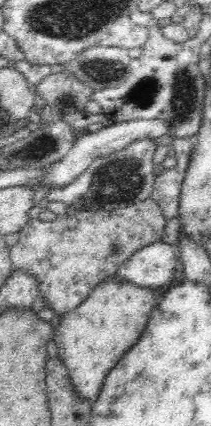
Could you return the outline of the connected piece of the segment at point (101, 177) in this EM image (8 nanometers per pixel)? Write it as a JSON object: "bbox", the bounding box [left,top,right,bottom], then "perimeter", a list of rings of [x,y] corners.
{"bbox":[46,139,158,211],"perimeter":[[[151,139],[135,141],[131,145],[121,149],[120,151],[110,153],[103,157],[98,157],[91,162],[89,167],[85,167],[83,171],[71,180],[67,185],[55,187],[46,195],[48,201],[61,201],[69,209],[73,211],[113,211],[126,208],[127,205],[132,205],[147,199],[152,194],[155,173],[153,172],[153,152],[158,143]]]}

